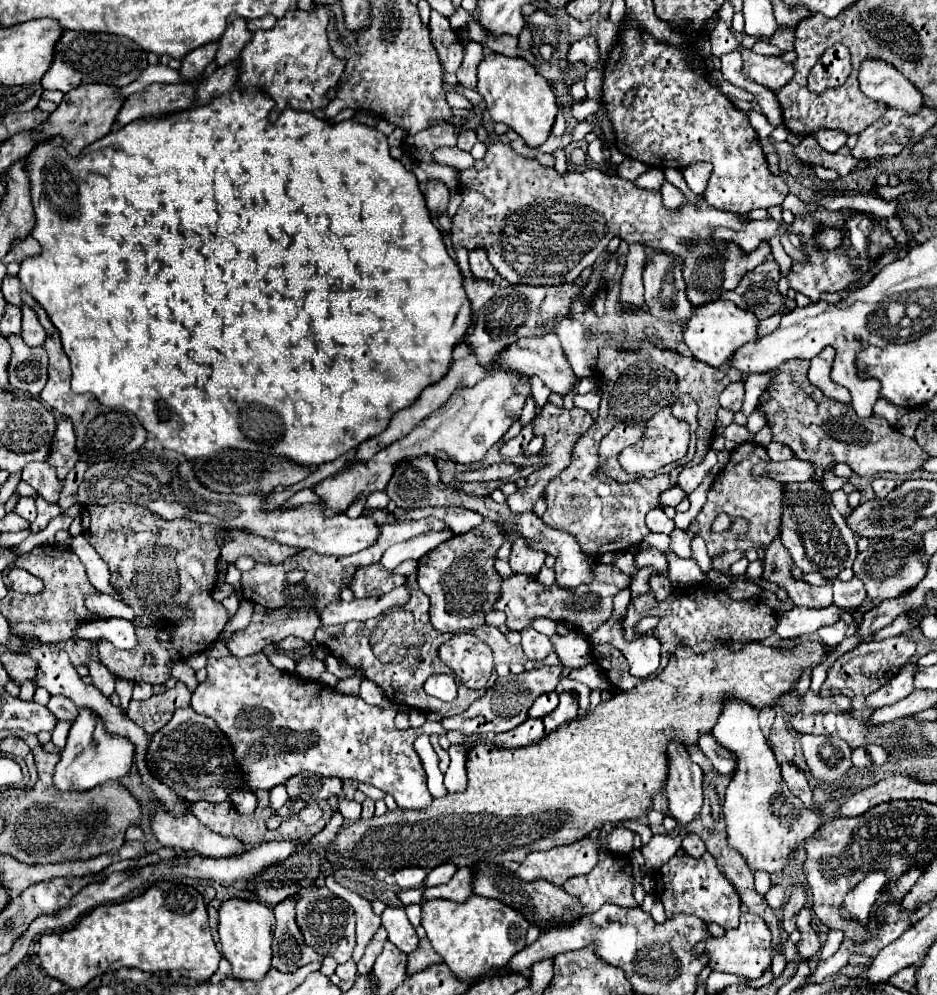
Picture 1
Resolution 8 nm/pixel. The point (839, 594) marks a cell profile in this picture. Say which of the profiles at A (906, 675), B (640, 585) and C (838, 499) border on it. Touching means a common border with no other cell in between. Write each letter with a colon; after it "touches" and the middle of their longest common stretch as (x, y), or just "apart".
A: apart
B: apart
C: apart

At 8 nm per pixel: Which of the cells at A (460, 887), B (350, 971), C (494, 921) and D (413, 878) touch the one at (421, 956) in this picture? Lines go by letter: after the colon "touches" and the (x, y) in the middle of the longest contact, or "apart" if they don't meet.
A: apart
B: apart
C: touches (431, 943)
D: apart

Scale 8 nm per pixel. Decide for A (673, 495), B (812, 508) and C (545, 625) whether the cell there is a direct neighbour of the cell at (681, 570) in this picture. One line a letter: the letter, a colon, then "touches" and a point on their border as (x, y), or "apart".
A: apart
B: apart
C: apart

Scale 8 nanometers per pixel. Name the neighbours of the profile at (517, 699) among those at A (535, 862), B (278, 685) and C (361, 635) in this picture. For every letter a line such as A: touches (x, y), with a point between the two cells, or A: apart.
A: apart
B: touches (443, 727)
C: touches (465, 709)

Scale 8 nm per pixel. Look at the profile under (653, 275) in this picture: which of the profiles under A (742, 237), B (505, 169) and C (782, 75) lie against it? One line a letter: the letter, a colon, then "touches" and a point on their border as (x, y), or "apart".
A: apart
B: touches (683, 271)
C: apart

